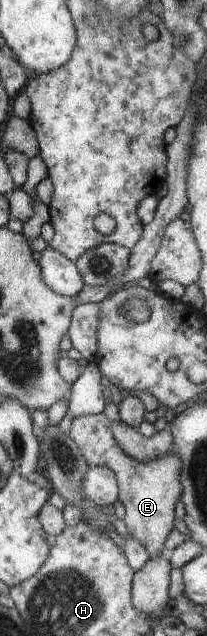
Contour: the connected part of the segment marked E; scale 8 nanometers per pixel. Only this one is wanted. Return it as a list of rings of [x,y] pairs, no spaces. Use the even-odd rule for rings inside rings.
[[[104,415],[74,417],[70,438],[78,445],[90,467],[108,467],[116,475],[119,484],[119,500],[126,510],[124,524],[129,536],[138,540],[153,559],[165,549],[164,543],[174,528],[174,509],[181,497],[181,460],[176,452],[159,459],[139,463],[130,458],[117,443],[111,431],[112,421]]]

